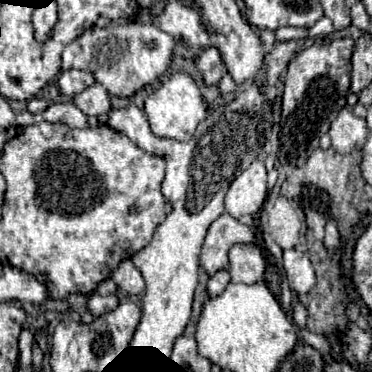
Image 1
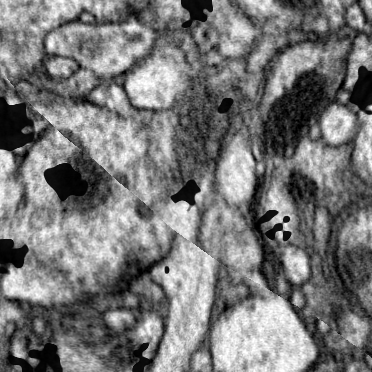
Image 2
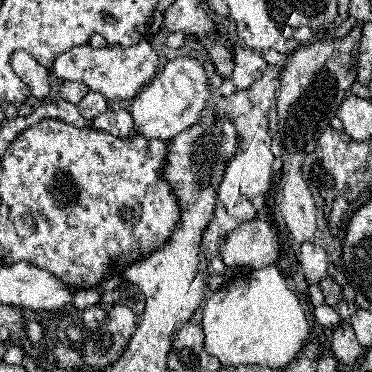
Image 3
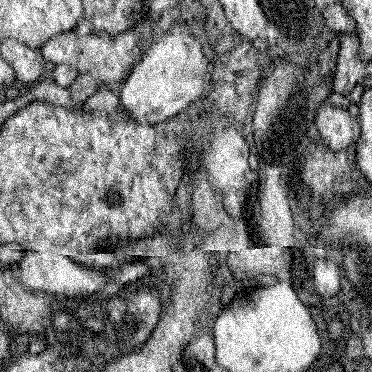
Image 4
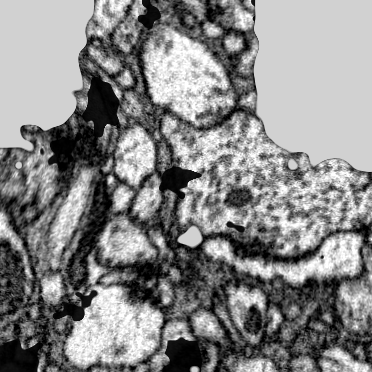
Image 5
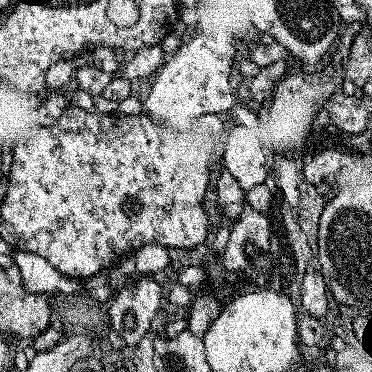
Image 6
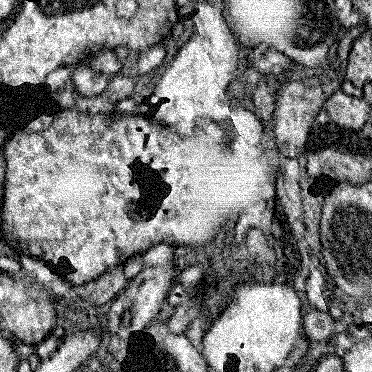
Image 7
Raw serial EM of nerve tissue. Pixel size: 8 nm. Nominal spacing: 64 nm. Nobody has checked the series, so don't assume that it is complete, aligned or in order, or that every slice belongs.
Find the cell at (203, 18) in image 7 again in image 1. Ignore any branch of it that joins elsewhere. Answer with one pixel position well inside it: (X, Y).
(173, 113)

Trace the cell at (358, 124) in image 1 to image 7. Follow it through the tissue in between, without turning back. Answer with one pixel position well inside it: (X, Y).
(352, 113)

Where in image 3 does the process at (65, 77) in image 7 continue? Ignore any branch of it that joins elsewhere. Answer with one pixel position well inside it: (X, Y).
(38, 80)

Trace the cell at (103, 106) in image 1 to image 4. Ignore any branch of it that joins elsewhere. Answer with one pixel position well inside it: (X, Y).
(86, 86)

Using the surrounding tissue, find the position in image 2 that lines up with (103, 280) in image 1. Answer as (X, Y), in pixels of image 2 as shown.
(121, 292)

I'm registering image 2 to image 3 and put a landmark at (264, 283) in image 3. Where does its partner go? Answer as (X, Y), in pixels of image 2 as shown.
(269, 304)

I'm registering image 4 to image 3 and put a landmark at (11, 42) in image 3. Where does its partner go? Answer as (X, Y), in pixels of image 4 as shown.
(0, 27)

